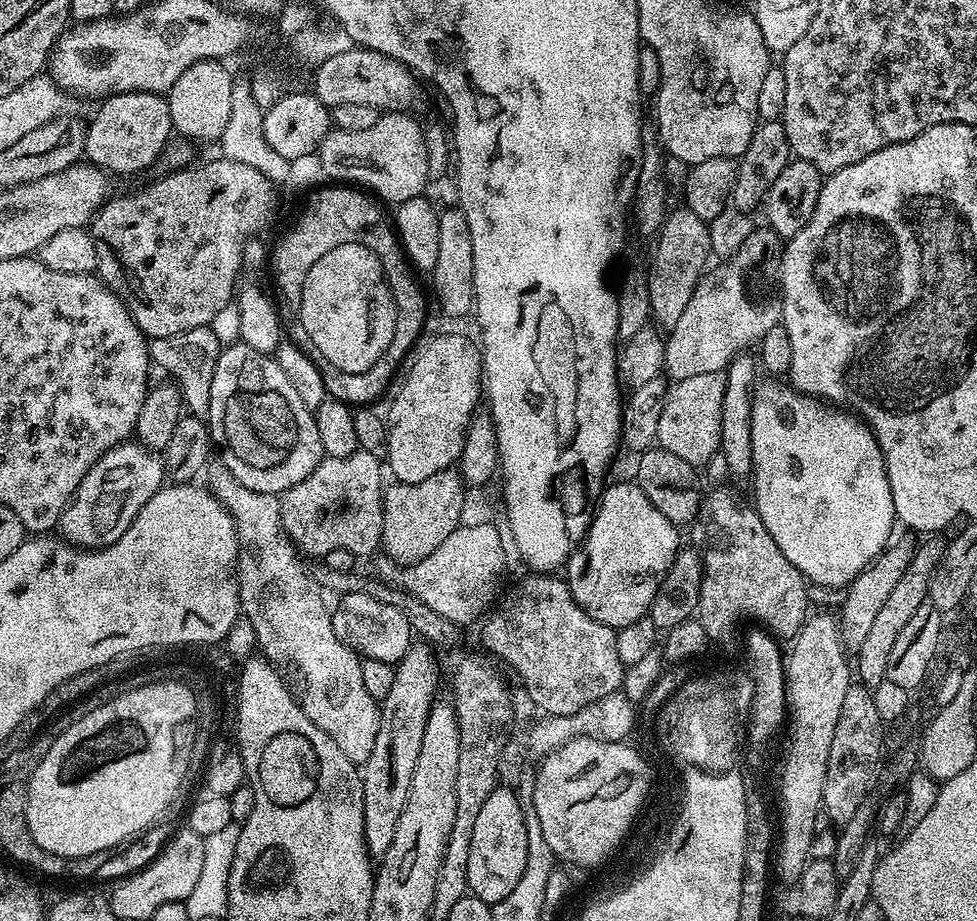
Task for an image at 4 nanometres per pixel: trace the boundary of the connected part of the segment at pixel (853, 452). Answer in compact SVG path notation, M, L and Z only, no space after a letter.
M784 382L757 383L752 394L752 480L756 484L756 500L754 507L766 530L770 530L770 538L778 542L778 550L790 558L790 562L804 576L805 581L821 584L824 588L847 589L850 583L861 571L876 559L893 539L892 524L897 523L894 510L894 494L890 494L890 478L886 474L886 462L882 458L882 450L876 441L876 433L860 419L859 416L841 410L836 406L829 406L811 394L805 394L795 387L787 388Z

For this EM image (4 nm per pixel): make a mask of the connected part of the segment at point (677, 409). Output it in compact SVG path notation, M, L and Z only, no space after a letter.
M710 371L675 381L665 396L658 422L657 445L680 456L692 467L702 468L720 449L722 399L725 398L726 372Z

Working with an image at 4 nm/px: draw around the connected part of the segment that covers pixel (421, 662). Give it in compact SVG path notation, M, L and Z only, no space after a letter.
M427 642L413 643L408 652L395 665L394 687L382 702L380 729L370 758L362 766L364 778L364 837L368 855L382 858L394 834L398 830L398 818L406 810L406 798L410 794L410 778L414 778L414 766L418 763L418 750L422 750L422 734L426 734L426 720L430 718L432 705L438 699L440 688L440 664L436 661L433 645Z

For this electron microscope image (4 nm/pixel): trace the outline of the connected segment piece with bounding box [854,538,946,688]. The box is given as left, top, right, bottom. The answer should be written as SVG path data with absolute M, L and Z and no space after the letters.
M928 538L919 545L914 554L914 558L906 566L902 578L898 579L897 586L887 595L886 602L883 603L882 610L876 615L871 629L867 632L867 637L863 639L859 652L854 656L854 672L859 681L865 687L873 688L881 684L886 674L886 662L890 659L890 650L894 647L894 642L898 639L898 634L902 634L906 622L914 618L918 606L922 606L928 600L928 583L932 581L934 570L939 566L940 559L944 556L946 547L945 541L940 538Z

